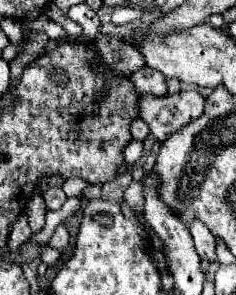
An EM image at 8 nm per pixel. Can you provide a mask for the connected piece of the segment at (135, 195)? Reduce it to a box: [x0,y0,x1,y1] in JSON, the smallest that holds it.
[123,181,141,209]

